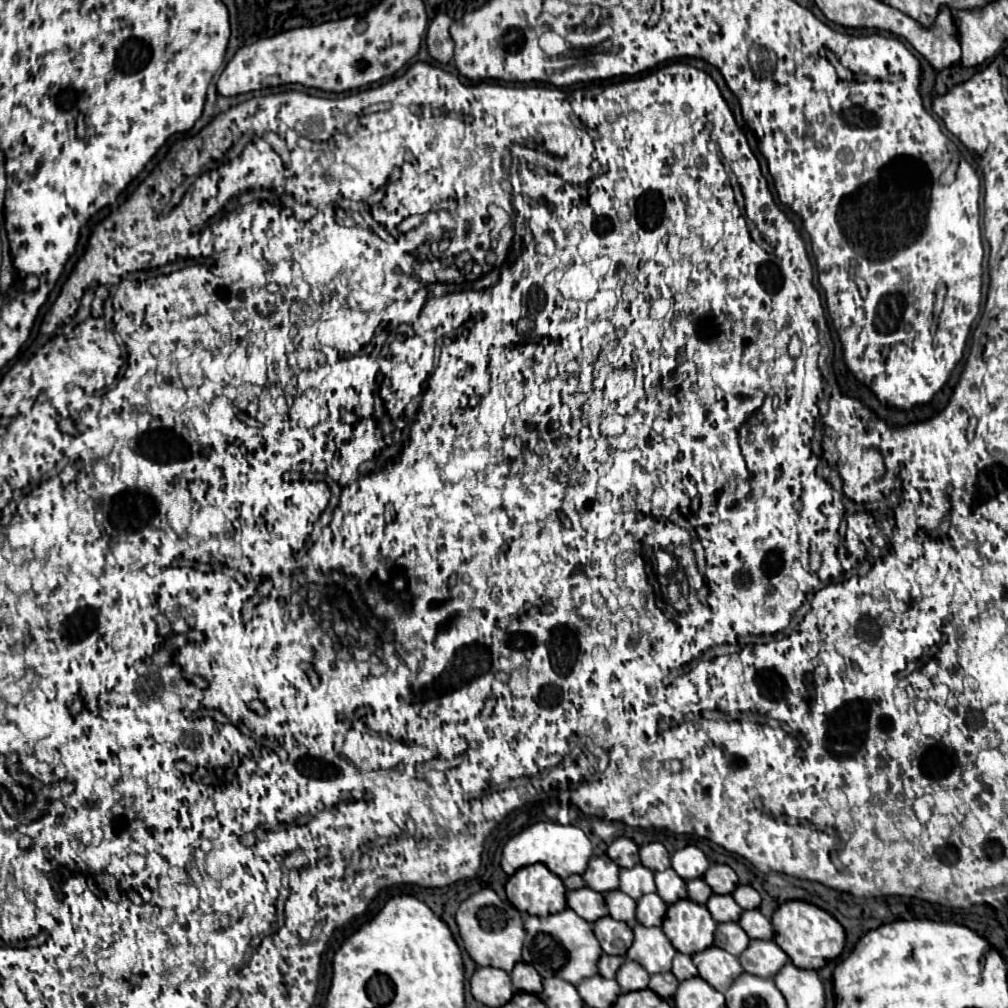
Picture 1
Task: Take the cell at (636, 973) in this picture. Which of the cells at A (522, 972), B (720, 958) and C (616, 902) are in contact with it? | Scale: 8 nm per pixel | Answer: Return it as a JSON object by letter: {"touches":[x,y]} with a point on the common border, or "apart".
{"A":"apart","B":"apart","C":"apart"}

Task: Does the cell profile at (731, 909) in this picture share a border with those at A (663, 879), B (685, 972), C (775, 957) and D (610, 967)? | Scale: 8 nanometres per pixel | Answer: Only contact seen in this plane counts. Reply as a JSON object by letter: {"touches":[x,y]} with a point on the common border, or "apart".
{"A":"apart","B":"apart","C":"apart","D":"apart"}

